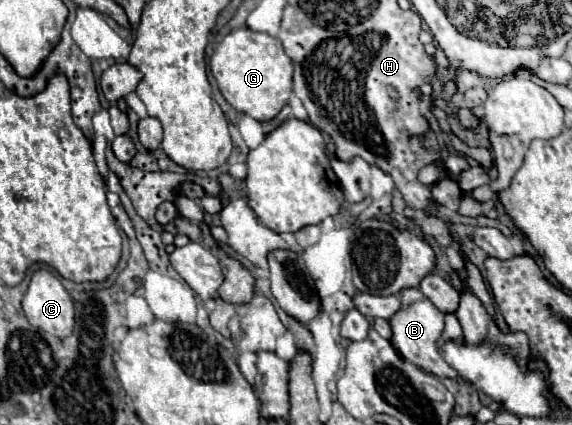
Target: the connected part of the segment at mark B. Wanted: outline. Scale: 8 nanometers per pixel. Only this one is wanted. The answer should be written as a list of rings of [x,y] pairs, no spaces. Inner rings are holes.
[[[404,288],[400,296],[400,310],[390,318],[390,328],[392,328],[392,346],[412,364],[422,368],[424,372],[436,374],[436,376],[446,376],[446,378],[456,378],[458,374],[444,362],[440,350],[438,350],[438,340],[444,328],[444,314],[418,290],[418,288]]]

